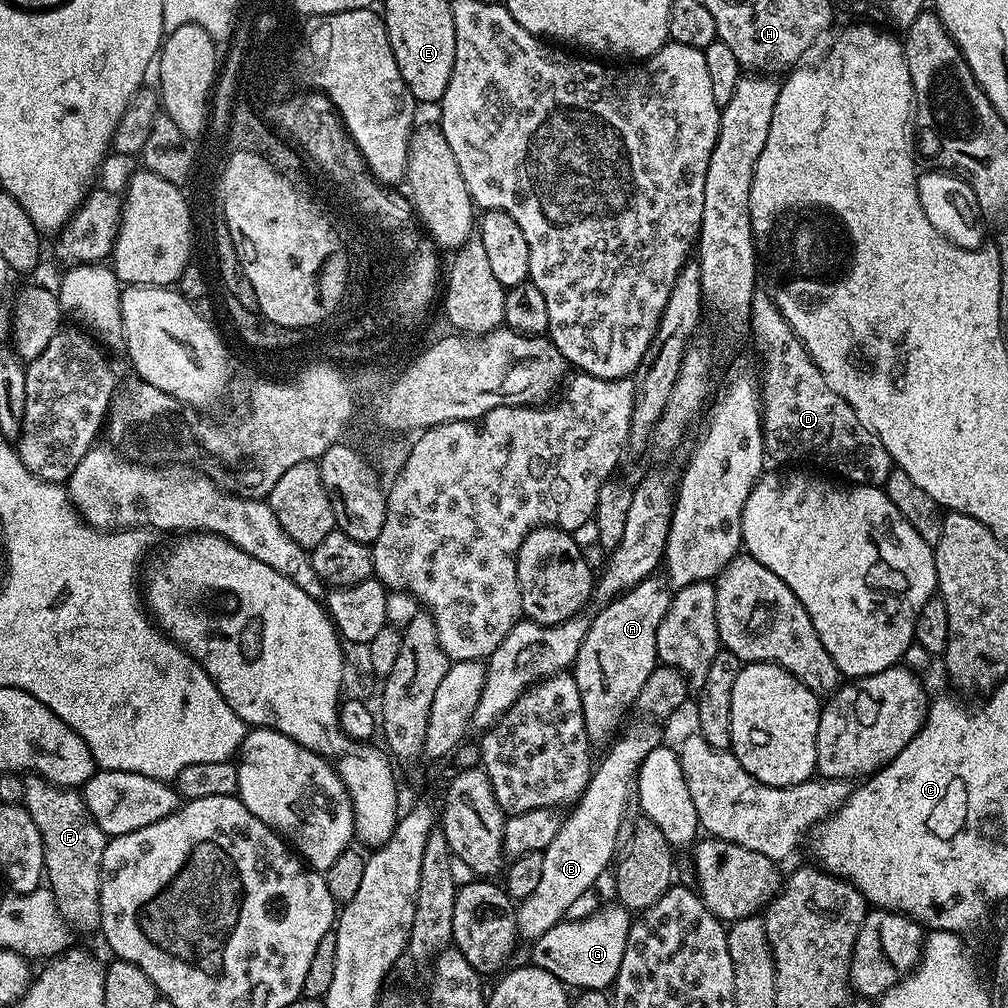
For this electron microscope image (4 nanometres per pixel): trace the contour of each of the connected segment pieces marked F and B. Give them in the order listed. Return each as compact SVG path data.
M32 774L24 780L22 804L42 834L46 884L56 896L57 909L64 923L77 933L95 933L100 926L100 867L106 843L104 832L79 791L60 788L41 776Z
M636 718L640 720L636 720L633 722L632 725L629 726L628 729L625 727L623 731L619 733L607 745L606 751L608 753L605 754L604 757L597 759L595 761L593 770L592 770L592 777L590 778L590 782L586 786L586 790L580 795L580 799L576 801L574 807L571 809L572 812L569 816L565 815L563 817L560 829L558 830L558 834L554 834L554 842L550 842L550 846L546 846L543 850L544 857L542 858L542 874L540 875L540 879L538 881L538 886L535 887L534 892L530 894L528 898L525 900L519 901L518 907L516 908L516 930L521 941L526 940L526 942L533 942L539 938L540 935L546 933L553 927L555 924L563 921L567 914L567 910L569 909L571 903L577 899L577 897L581 896L581 894L588 894L589 892L593 891L597 887L596 879L599 878L600 875L603 874L604 871L609 871L610 865L613 863L614 857L617 855L618 852L618 845L616 843L616 839L618 838L618 825L622 822L622 818L626 813L629 811L628 808L628 796L630 800L630 793L633 791L634 788L634 781L636 778L636 773L640 771L640 767L642 766L642 762L646 758L646 754L650 754L650 750L654 750L655 748L661 747L662 740L660 740L660 728L655 719L652 718Z

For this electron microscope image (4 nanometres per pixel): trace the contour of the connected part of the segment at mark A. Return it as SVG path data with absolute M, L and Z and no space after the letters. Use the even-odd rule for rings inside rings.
M653 574L592 616L592 624L578 650L571 674L578 682L582 718L586 718L586 734L593 745L607 745L617 735L620 719L624 716L623 708L635 703L642 686L646 686L646 678L650 678L658 666L658 626L672 597L667 579Z

